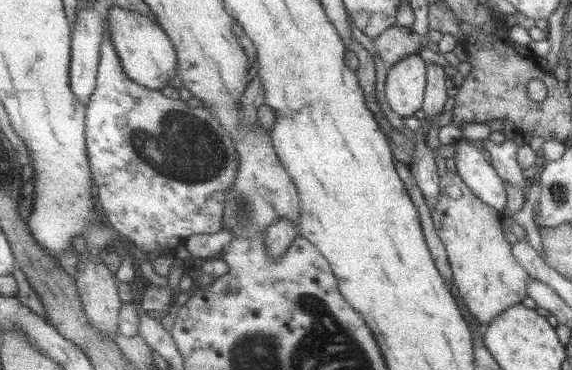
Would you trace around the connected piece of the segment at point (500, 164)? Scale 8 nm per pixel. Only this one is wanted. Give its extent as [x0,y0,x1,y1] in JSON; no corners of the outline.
[481,136,528,193]

